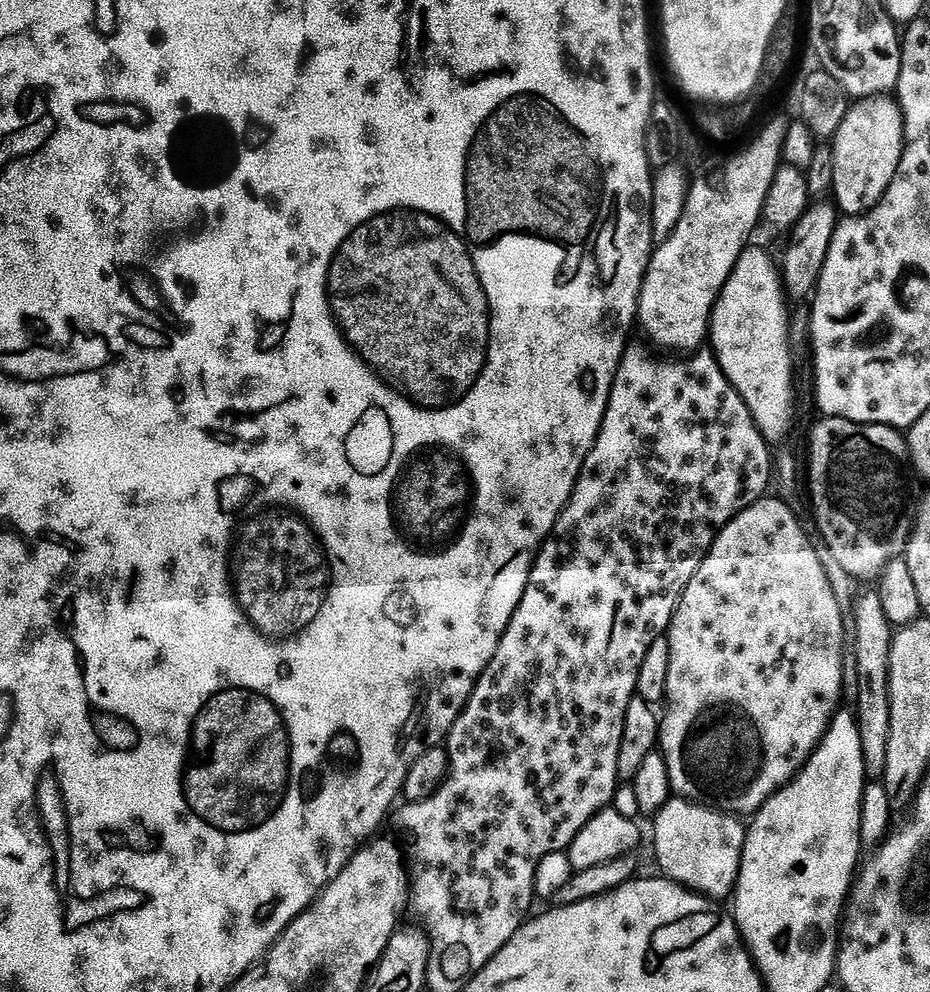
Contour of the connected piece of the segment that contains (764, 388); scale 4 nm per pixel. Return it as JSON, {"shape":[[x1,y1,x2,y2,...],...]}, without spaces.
{"shape":[[749,246,738,258,726,286,720,291,710,325,710,348,720,364,720,370,734,390,742,394,762,438,769,446,782,443,791,434,796,416,796,384,792,381,792,348,788,345,790,311,787,303,789,301,777,261,776,264,772,261,770,253]]}

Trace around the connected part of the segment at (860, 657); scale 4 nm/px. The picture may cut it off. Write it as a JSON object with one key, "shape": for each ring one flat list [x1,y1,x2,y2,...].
{"shape":[[861,591,856,597,856,676,860,680,860,712,858,723,860,736,864,739,865,766,867,775,872,778,883,777,886,766,886,752,890,742,890,686,888,685,888,659,892,649,894,626,882,610,879,591]]}

